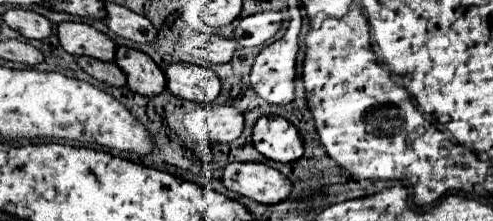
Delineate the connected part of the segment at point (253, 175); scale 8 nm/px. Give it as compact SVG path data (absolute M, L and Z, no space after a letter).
M228 163L222 169L222 185L256 203L278 203L290 195L292 183L264 163Z

